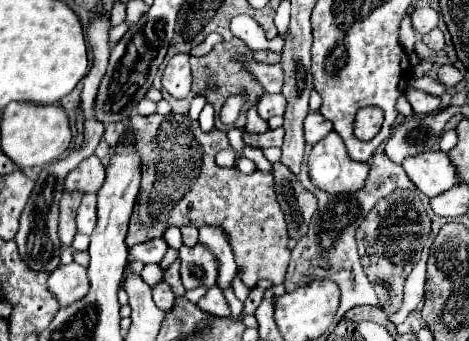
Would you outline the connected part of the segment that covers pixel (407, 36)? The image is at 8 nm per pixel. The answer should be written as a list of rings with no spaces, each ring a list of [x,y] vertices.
[[[405,16],[405,18],[401,20],[401,28],[399,28],[399,40],[401,40],[401,44],[403,44],[405,52],[407,52],[407,54],[411,54],[411,52],[413,52],[413,44],[415,44],[415,32],[413,32],[411,20],[407,20],[407,18],[409,18],[409,16]]]

